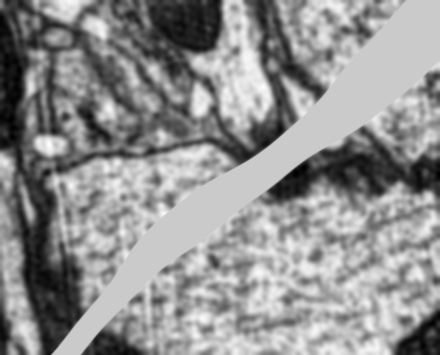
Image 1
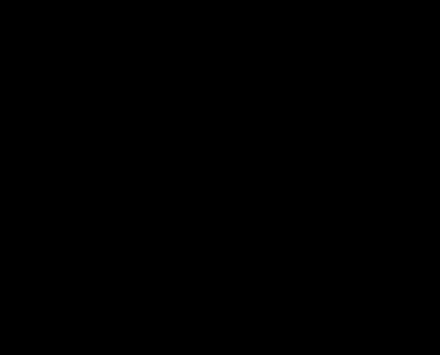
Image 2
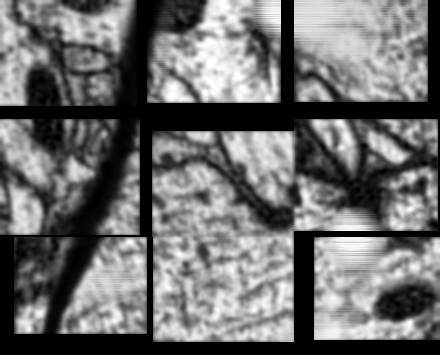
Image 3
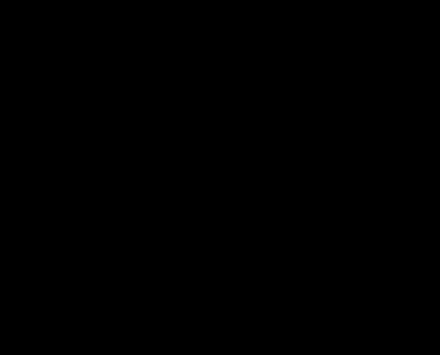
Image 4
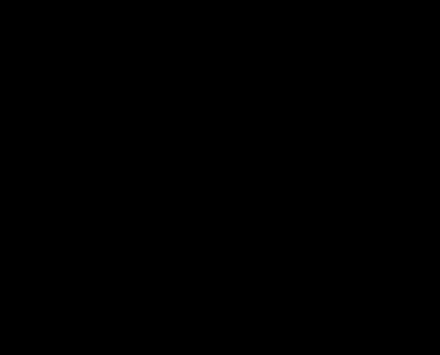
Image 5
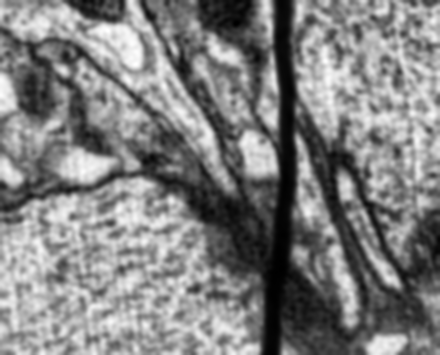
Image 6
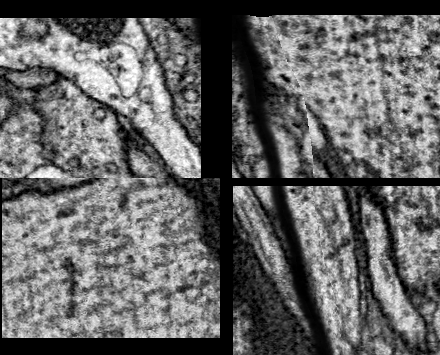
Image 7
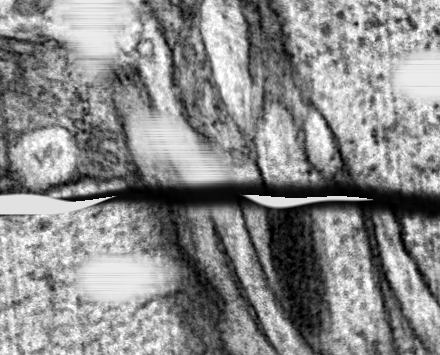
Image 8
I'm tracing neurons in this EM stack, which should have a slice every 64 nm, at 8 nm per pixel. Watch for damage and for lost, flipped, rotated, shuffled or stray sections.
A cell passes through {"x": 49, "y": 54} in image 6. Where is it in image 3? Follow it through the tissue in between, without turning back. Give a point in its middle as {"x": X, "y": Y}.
{"x": 81, "y": 59}

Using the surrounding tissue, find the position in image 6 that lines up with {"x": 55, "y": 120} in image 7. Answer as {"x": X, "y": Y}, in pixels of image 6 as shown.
{"x": 71, "y": 95}

